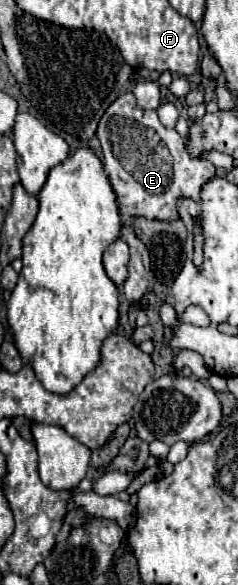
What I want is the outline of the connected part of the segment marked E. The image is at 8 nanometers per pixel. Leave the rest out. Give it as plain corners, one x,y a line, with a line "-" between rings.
121,94
101,116
97,136
101,140
105,172
111,178
125,218
145,216
147,220
177,220
177,200
181,196
199,200
203,184
213,180
215,166
205,160
193,160
177,130
159,122
155,110
139,110
133,94

